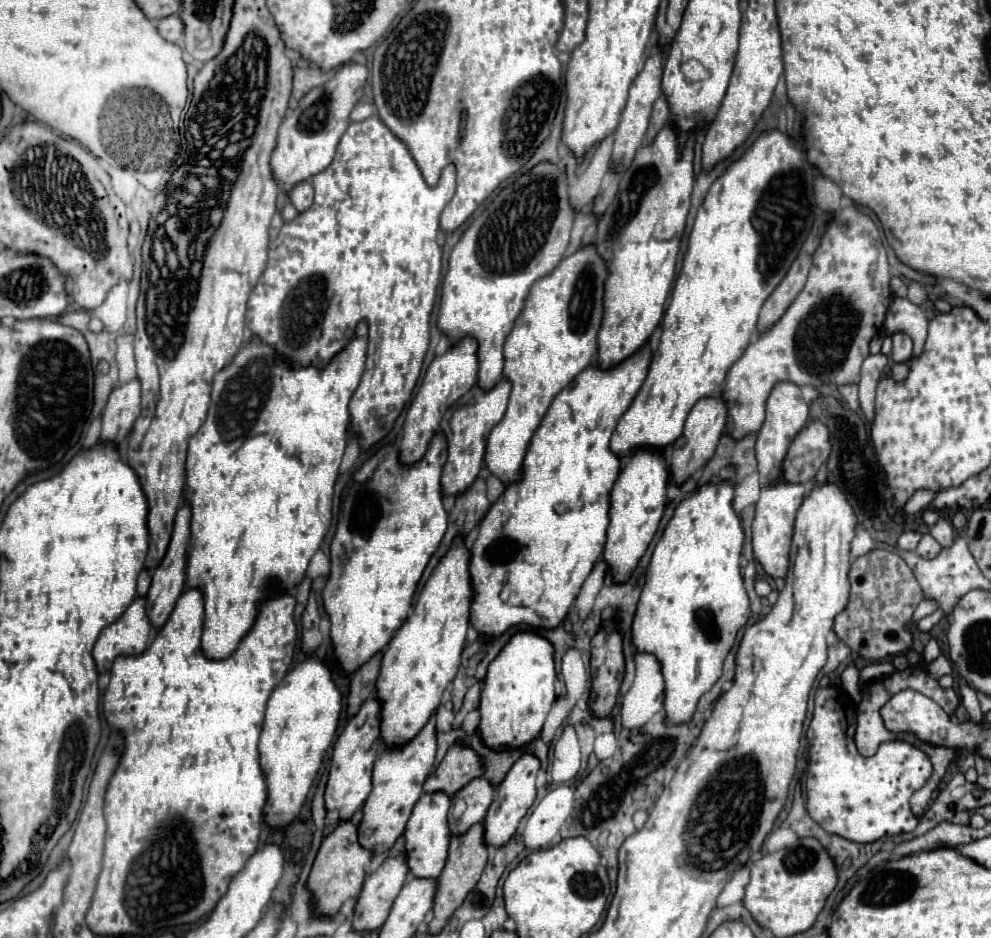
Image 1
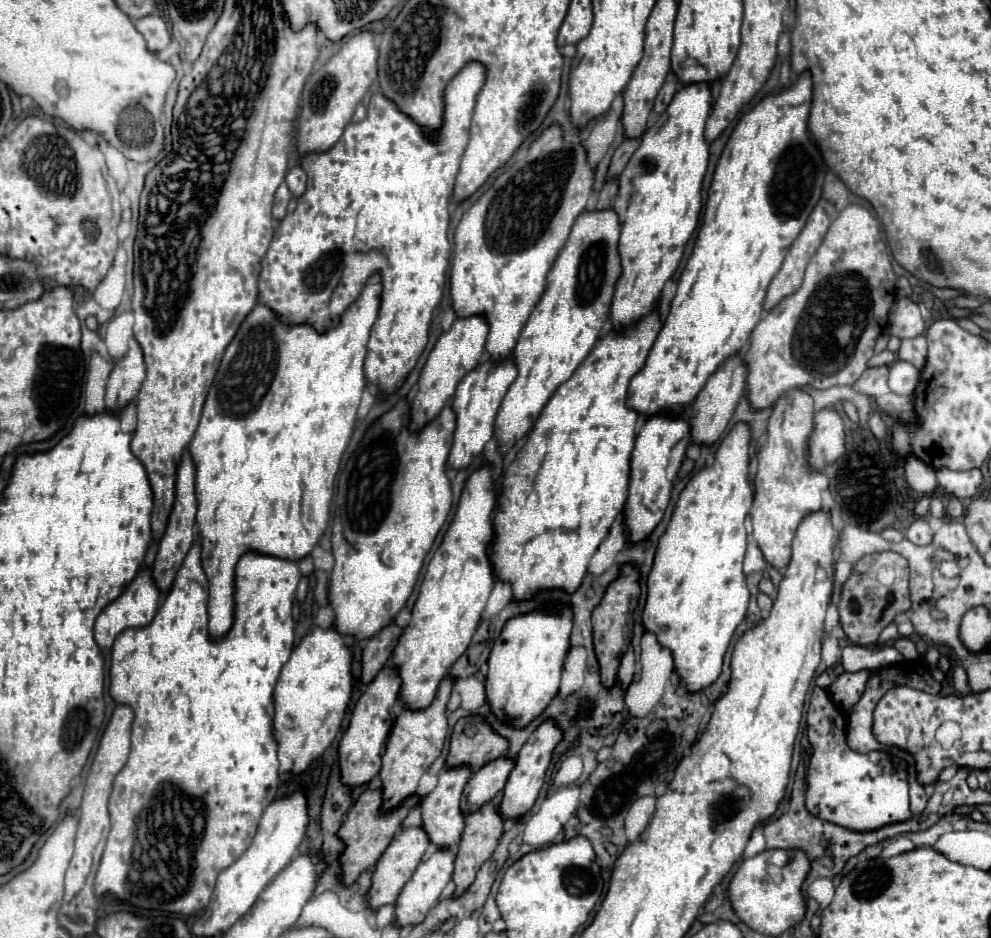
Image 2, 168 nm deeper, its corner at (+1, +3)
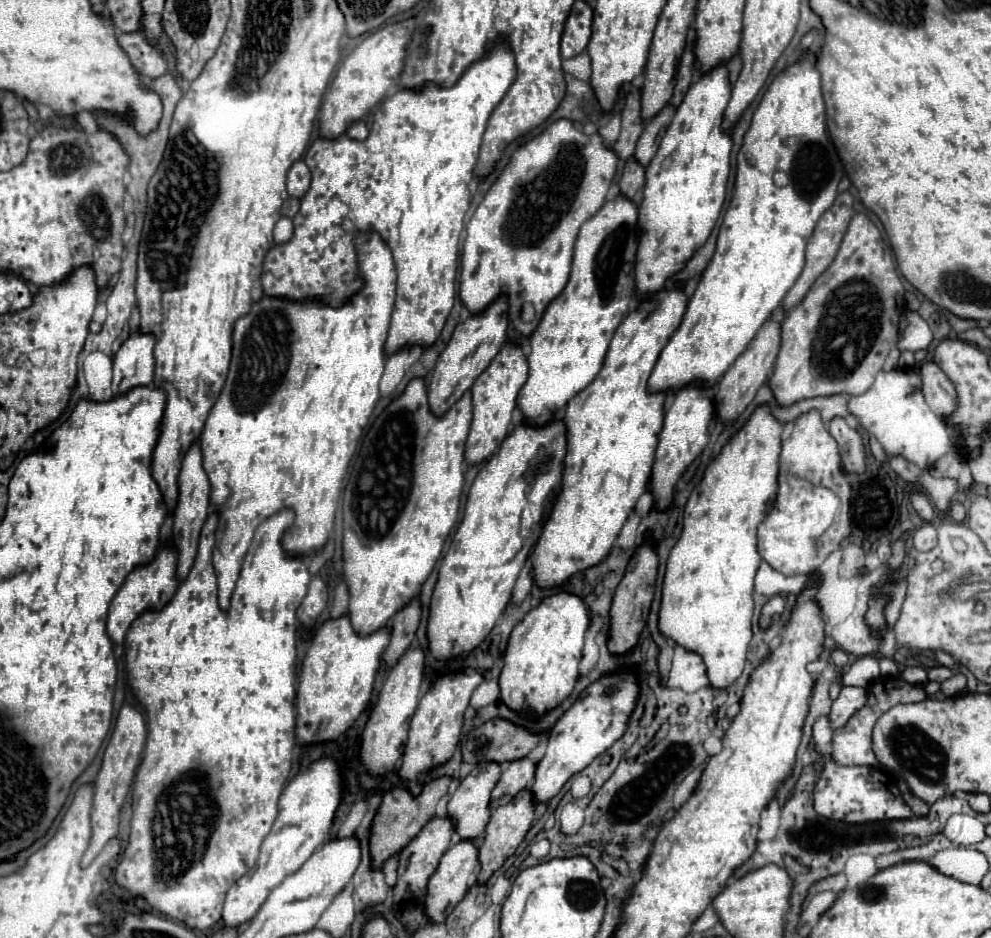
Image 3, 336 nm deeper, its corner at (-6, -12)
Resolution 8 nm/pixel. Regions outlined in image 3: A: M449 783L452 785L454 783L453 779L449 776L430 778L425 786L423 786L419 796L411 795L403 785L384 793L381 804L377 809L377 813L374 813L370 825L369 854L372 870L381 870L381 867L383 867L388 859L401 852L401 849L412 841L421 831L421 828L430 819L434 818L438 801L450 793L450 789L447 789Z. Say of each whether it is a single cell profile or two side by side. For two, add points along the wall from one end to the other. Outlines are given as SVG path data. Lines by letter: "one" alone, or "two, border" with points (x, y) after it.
A: one

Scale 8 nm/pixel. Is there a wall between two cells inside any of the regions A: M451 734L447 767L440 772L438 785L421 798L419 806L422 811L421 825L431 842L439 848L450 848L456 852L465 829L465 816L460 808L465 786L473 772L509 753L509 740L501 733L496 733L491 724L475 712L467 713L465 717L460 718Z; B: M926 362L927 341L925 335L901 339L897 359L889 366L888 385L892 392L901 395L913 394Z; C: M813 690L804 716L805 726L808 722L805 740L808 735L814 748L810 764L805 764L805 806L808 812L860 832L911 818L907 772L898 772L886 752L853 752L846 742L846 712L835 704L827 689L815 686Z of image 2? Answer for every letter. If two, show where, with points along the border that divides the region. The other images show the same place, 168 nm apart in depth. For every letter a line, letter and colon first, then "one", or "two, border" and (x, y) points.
A: two, border (447, 767), (466, 763), (473, 771)
B: two, border (897, 359), (908, 361), (920, 371)
C: one

